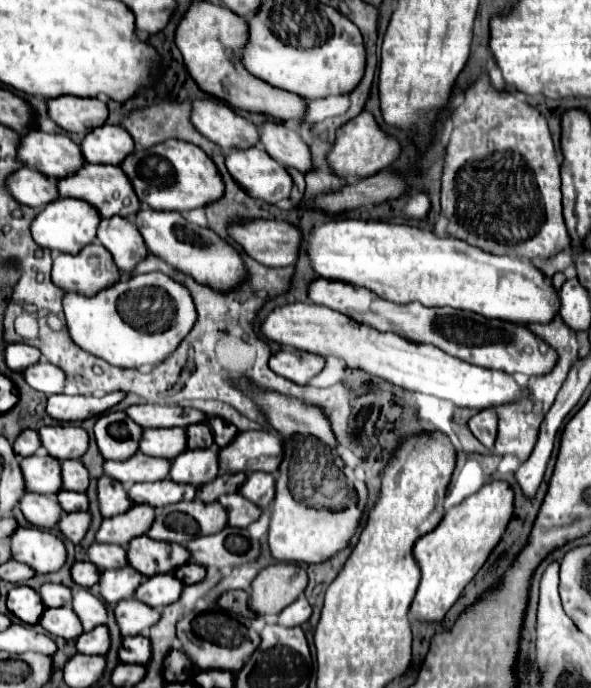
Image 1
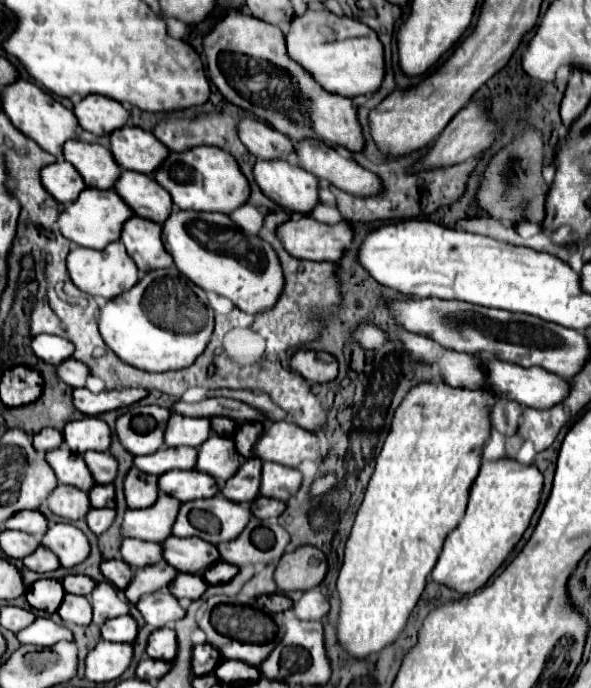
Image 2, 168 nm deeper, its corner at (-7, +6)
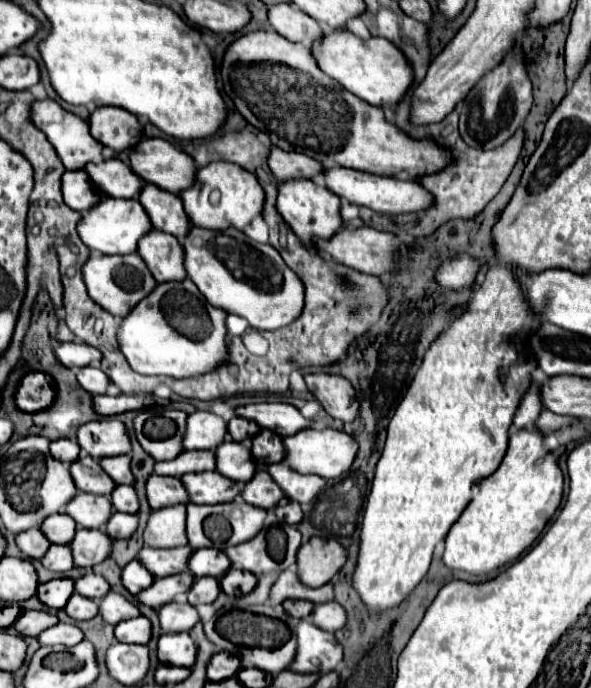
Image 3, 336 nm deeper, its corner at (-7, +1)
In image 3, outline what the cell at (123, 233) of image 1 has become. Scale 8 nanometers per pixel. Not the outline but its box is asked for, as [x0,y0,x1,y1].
[138,229,186,283]

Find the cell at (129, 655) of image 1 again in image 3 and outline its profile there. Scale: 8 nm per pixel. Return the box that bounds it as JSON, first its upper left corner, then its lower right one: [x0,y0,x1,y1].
[158,633,196,667]

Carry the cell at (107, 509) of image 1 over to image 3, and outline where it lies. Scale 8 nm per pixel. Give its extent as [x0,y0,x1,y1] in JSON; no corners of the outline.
[146,475,188,509]

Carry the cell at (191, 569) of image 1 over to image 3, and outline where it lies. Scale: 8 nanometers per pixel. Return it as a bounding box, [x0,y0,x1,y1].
[220,569,256,597]

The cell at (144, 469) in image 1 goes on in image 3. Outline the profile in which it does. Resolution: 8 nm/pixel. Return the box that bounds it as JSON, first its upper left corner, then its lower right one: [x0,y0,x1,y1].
[154,451,214,477]

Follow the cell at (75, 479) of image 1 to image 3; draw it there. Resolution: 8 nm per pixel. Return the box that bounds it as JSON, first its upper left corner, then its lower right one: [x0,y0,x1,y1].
[100,455,132,485]

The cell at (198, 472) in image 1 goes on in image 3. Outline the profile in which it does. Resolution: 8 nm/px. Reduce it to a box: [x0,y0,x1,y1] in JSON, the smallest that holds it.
[216,441,256,483]

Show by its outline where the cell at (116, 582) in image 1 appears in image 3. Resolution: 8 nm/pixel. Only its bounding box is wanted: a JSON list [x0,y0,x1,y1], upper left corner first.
[136,573,194,609]

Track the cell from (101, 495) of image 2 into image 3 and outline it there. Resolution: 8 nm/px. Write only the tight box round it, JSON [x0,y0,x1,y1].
[112,485,138,513]

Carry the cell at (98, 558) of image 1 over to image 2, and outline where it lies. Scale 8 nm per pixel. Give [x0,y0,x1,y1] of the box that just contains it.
[122,538,164,568]

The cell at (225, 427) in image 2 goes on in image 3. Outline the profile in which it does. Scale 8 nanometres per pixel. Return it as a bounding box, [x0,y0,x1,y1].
[228,417,260,441]

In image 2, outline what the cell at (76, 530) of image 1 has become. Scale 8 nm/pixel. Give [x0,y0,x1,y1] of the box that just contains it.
[86,508,116,536]

